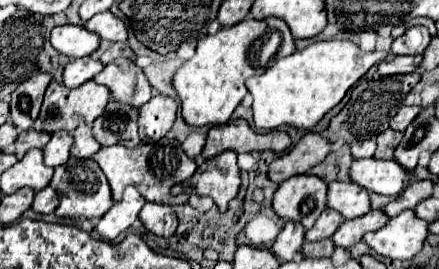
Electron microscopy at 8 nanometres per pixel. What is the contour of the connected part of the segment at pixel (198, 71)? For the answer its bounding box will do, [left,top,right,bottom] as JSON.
[172,17,296,127]

